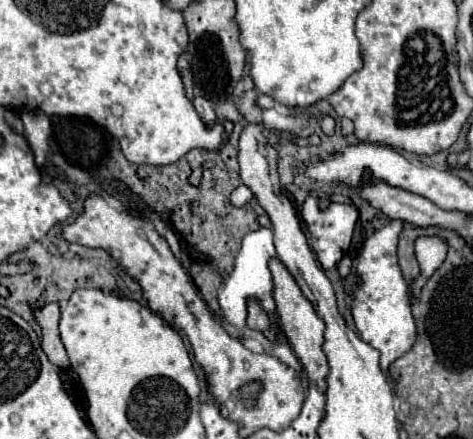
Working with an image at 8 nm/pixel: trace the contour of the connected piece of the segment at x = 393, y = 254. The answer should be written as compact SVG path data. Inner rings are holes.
M391 220L385 228L375 230L373 234L369 234L369 238L365 240L365 248L361 250L361 262L357 262L357 276L361 276L363 284L355 288L355 296L353 296L353 318L355 318L355 326L359 336L371 344L373 348L377 348L381 352L381 370L387 372L389 364L393 360L397 360L399 356L403 356L405 352L411 350L411 346L415 344L415 318L411 314L411 298L409 298L409 286L405 284L399 264L397 264L397 236L403 228L401 220Z

